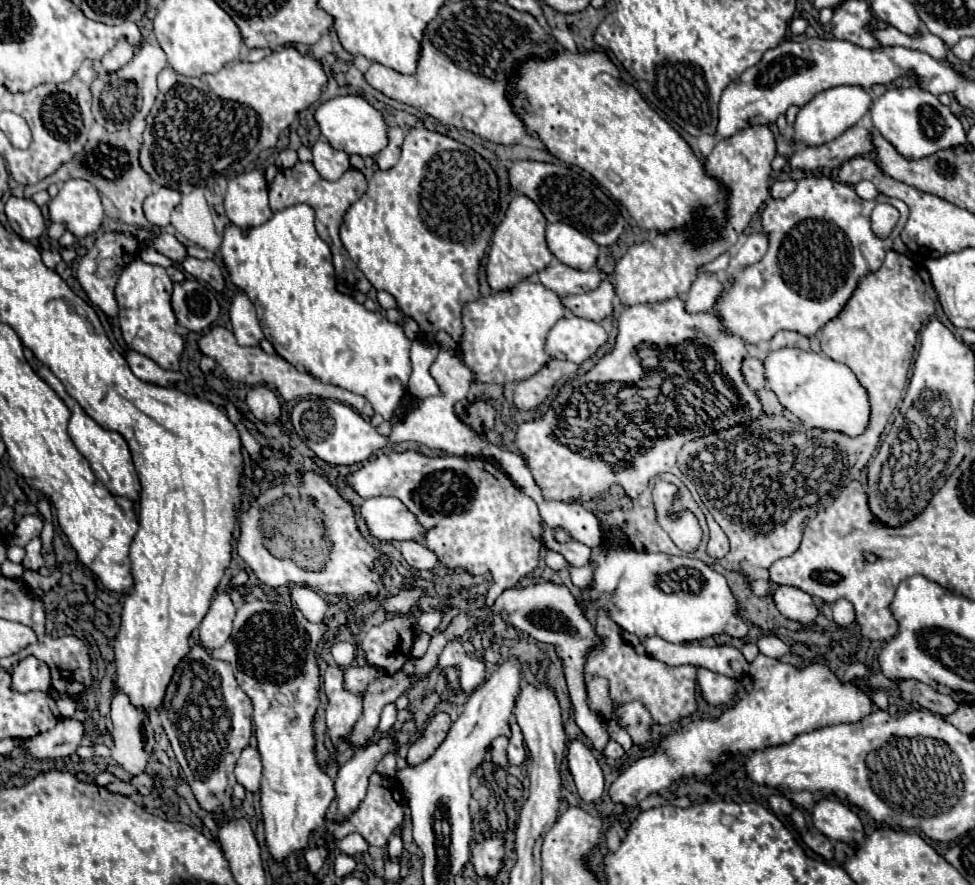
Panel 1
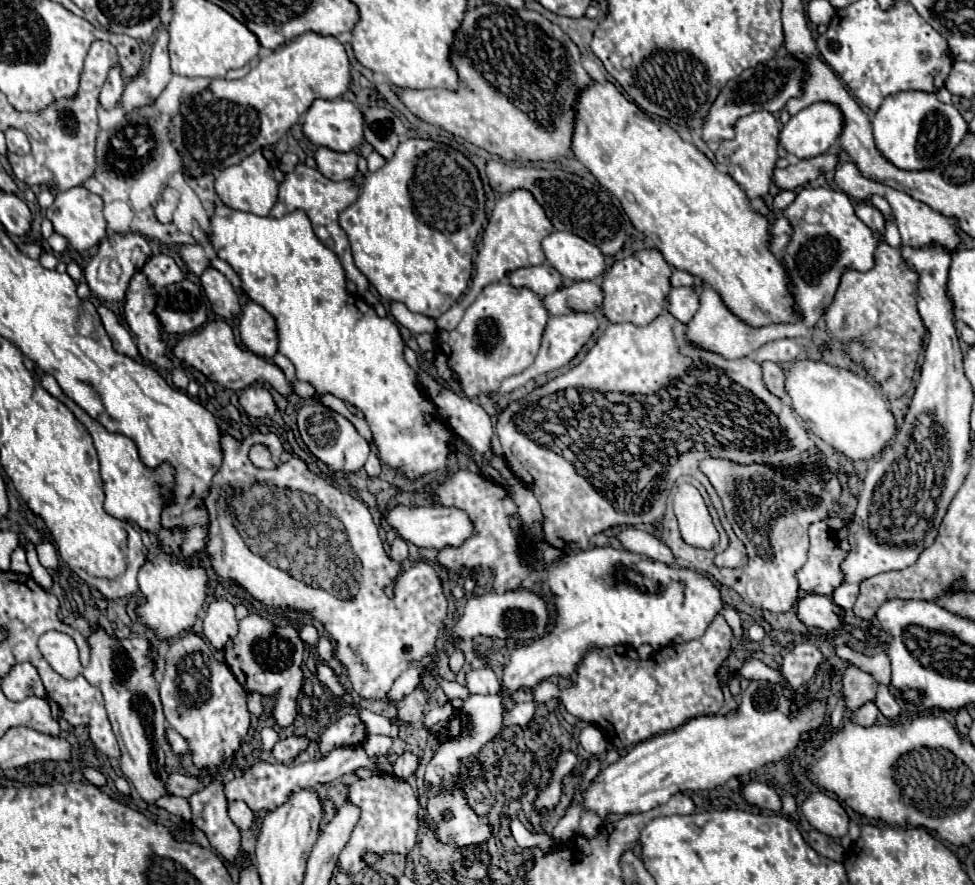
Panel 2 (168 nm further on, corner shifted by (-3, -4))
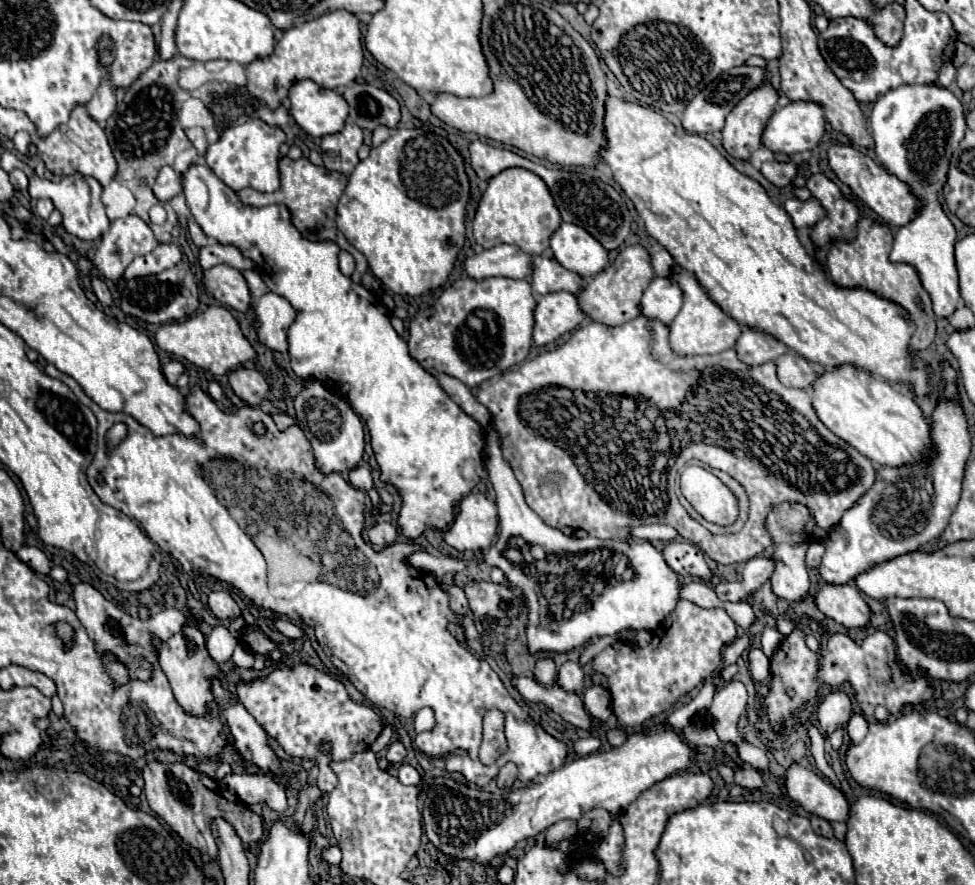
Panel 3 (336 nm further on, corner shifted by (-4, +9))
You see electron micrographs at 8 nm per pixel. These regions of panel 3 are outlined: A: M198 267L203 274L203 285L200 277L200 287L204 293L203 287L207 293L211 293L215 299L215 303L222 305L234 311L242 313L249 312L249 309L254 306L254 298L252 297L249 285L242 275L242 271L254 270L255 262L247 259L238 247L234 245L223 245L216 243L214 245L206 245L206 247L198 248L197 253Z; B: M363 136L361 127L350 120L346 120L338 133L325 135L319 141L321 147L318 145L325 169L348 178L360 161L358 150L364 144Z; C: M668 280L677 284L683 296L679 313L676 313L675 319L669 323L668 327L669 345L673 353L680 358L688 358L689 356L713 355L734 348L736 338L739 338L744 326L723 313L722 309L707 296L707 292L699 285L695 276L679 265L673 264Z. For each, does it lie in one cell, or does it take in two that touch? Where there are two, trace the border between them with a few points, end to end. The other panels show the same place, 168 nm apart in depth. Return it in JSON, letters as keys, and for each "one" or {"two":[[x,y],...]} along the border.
{"A":{"two":[[202,271],[215,264],[222,263],[237,268],[241,272]]},"B":"one","C":"one"}

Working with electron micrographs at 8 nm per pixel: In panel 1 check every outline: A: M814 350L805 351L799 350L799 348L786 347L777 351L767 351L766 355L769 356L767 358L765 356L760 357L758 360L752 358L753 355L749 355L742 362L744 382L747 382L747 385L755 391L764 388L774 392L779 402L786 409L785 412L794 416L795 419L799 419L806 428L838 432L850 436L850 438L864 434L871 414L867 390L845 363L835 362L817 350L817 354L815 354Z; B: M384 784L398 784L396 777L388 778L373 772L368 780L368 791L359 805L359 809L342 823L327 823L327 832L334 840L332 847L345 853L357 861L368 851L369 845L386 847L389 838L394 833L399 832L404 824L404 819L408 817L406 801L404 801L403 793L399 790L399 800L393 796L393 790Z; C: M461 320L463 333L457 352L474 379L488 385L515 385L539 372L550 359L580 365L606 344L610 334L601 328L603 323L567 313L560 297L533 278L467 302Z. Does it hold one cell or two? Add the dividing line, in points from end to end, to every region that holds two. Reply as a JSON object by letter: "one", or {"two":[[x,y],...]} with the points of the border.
{"A":{"two":[[763,358],[762,364],[766,388]]},"B":{"two":[[334,841],[355,832],[368,845]]},"C":{"two":[[567,313],[547,332],[543,349],[549,359]]}}

